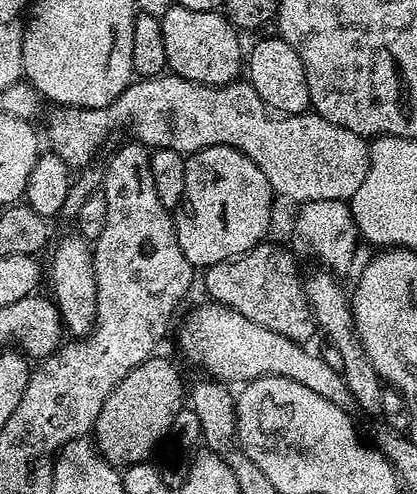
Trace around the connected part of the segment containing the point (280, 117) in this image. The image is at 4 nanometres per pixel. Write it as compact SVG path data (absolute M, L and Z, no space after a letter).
M163 74L160 76L152 76L149 78L138 78L129 84L116 99L107 106L107 108L66 108L63 106L54 106L49 109L50 125L47 126L46 132L50 135L49 147L60 157L64 158L64 162L72 170L81 170L89 168L95 163L94 155L101 148L102 143L109 138L113 132L118 132L121 128L130 127L134 131L133 139L137 143L146 145L147 148L153 150L156 148L171 148L183 154L198 152L202 148L208 146L224 146L240 150L248 158L252 158L252 162L256 162L256 166L260 166L260 174L264 174L264 178L268 178L270 189L272 189L279 197L282 196L286 200L295 200L295 205L301 206L312 202L313 200L344 200L353 201L359 195L361 186L364 185L364 178L369 172L370 164L370 144L367 137L352 134L352 130L344 130L340 126L336 126L332 122L328 122L324 117L317 114L303 114L300 116L289 116L287 112L278 112L272 106L268 106L268 102L264 102L264 98L260 98L260 94L256 94L254 87L249 82L235 82L227 84L221 88L214 88L211 84L197 84L191 80L185 80L173 74Z

